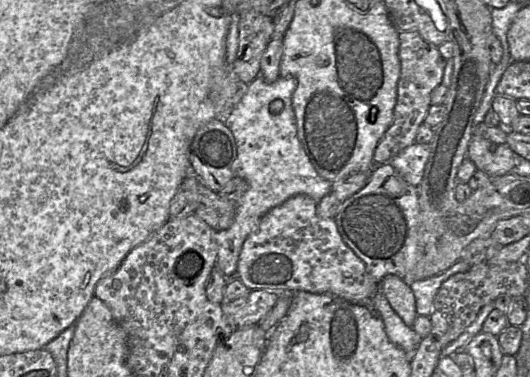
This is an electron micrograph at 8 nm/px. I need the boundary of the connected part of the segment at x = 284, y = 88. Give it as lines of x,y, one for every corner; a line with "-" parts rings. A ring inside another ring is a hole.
259,75
248,85
245,94
224,121
233,134
237,148
237,157
232,165
233,175
245,179
248,184
246,192
236,201
232,225
228,229
216,232
218,253
215,265
227,278
236,277
239,254
245,239
256,230
262,217
271,209
298,194
307,195
318,203
331,192
332,182
317,173
298,139
297,123
292,106
292,95
296,87
297,79
294,77
279,77
276,81
267,83
-
274,100
281,100
284,104
283,109
278,113
272,113
269,109

